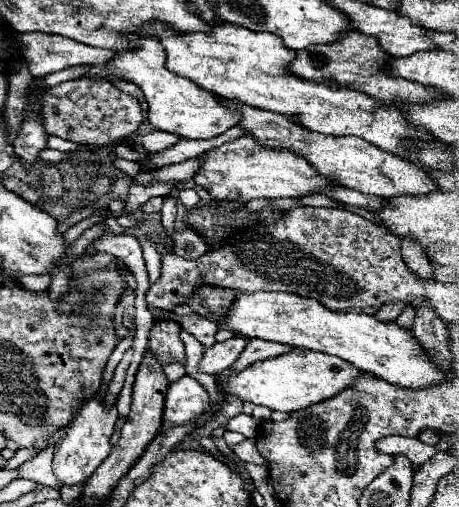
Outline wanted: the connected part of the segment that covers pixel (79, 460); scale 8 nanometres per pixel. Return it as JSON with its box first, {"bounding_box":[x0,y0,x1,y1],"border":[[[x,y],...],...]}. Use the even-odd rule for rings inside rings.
{"bounding_box":[52,398,118,486],"border":[[[90,398],[84,402],[84,406],[78,410],[70,426],[66,426],[66,434],[62,440],[56,442],[56,452],[52,460],[54,476],[62,482],[62,486],[78,486],[86,484],[88,478],[94,474],[94,470],[108,458],[112,446],[110,436],[114,432],[114,424],[118,420],[116,408],[106,410],[104,402],[100,398]]]}

